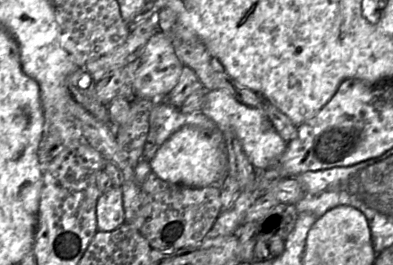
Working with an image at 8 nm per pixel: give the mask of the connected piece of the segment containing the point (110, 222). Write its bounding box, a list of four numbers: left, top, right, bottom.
[97,186,125,231]

